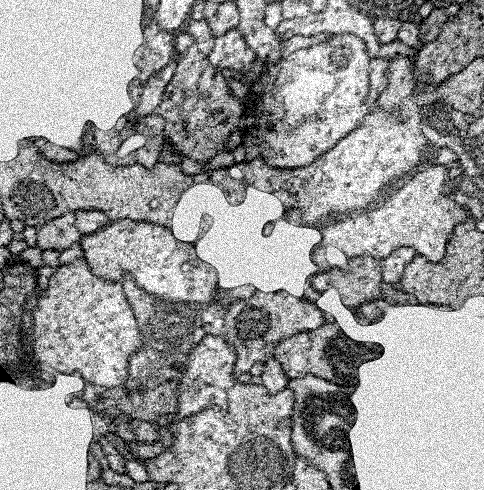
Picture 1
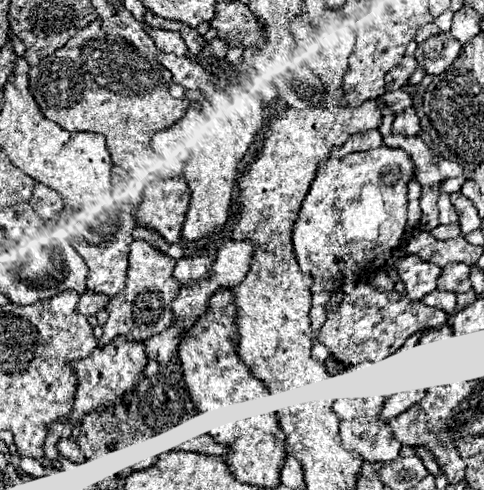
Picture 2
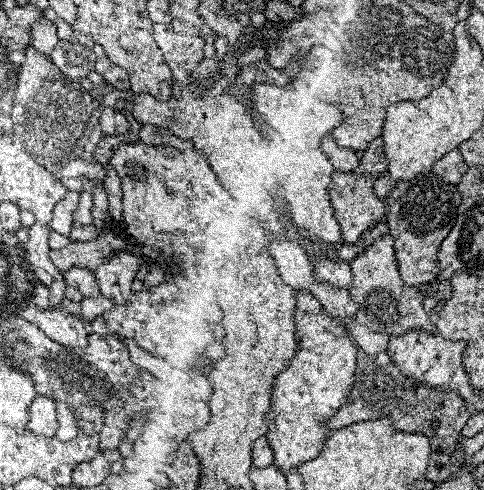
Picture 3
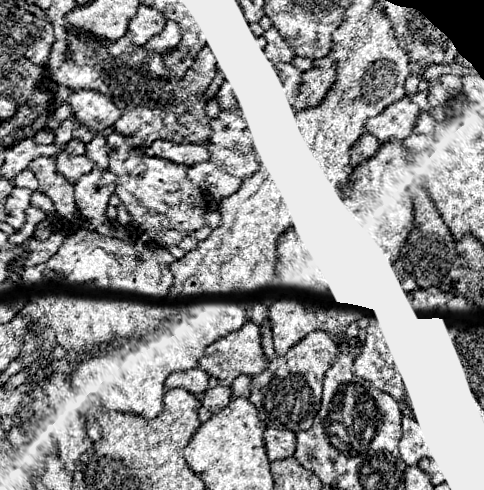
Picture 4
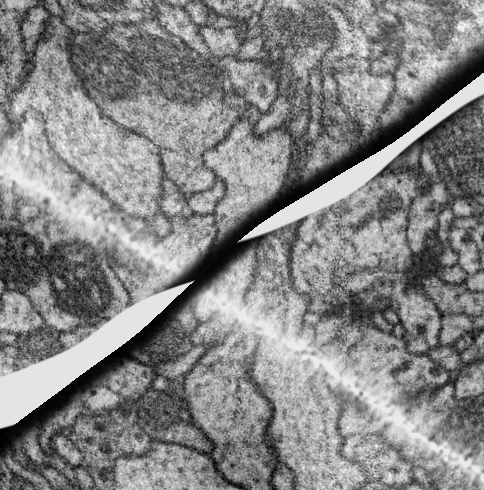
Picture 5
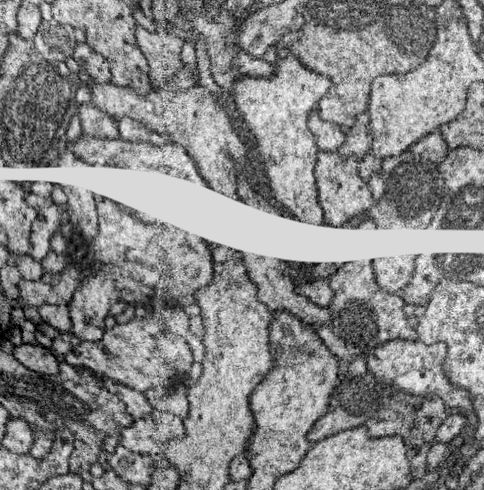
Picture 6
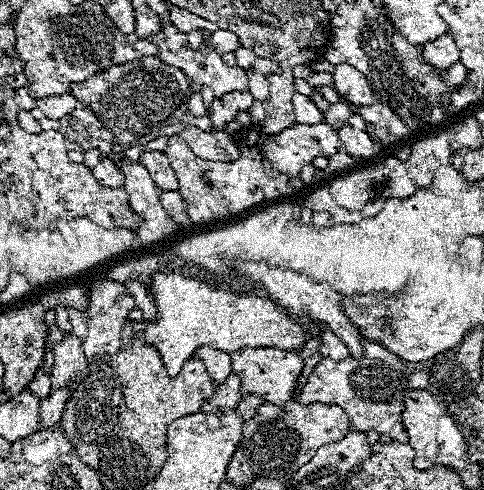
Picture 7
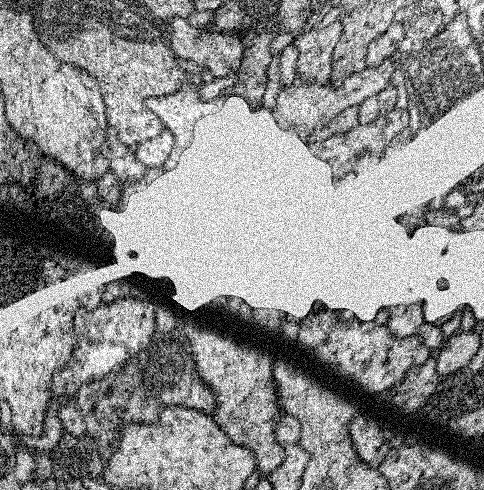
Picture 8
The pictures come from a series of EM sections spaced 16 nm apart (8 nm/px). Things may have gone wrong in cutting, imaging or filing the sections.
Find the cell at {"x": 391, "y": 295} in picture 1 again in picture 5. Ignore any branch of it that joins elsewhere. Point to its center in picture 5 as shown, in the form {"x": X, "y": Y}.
{"x": 174, "y": 205}

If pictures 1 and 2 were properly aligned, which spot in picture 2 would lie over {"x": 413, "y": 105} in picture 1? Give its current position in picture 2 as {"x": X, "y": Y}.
{"x": 327, "y": 113}

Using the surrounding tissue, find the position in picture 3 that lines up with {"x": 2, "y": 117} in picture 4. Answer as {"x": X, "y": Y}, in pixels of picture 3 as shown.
{"x": 1, "y": 258}

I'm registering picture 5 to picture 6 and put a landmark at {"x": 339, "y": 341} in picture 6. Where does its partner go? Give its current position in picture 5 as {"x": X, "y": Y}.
{"x": 182, "y": 358}

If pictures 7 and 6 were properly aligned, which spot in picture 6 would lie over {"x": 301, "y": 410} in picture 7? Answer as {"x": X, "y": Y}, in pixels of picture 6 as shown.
{"x": 380, "y": 221}

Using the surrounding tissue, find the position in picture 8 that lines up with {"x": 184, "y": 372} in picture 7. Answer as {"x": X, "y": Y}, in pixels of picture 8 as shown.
{"x": 149, "y": 115}

